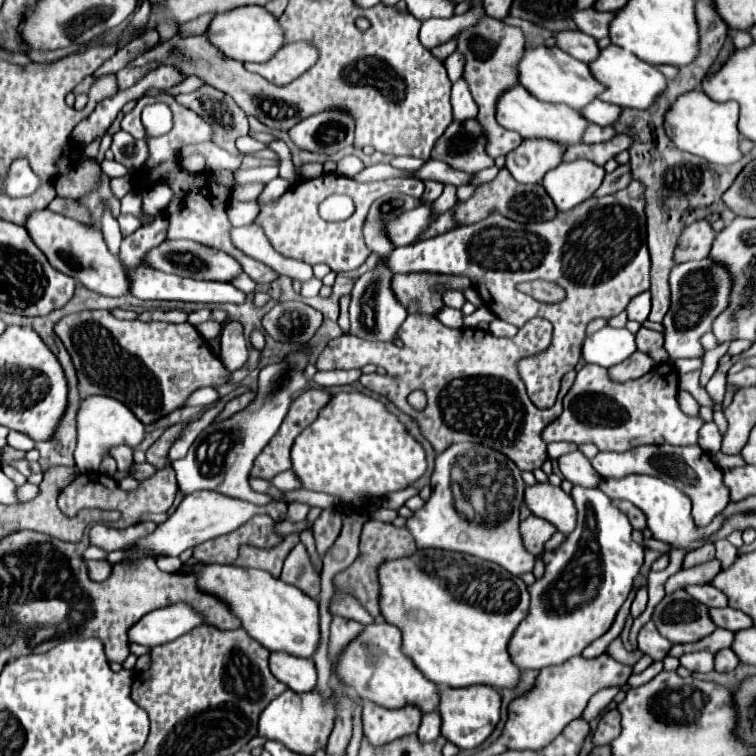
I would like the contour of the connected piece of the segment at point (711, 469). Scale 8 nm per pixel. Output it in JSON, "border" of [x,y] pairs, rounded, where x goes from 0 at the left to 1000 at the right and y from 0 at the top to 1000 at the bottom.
{"border":[[[848,589],[827,599],[790,599],[790,604],[782,610],[787,623],[806,634],[821,634],[827,628],[864,628],[877,634],[880,639],[888,639],[903,649],[914,665],[917,665],[917,687],[919,694],[933,697],[940,692],[946,681],[951,681],[962,665],[964,665],[964,649],[956,642],[956,626],[948,618],[948,612],[940,607],[938,599],[933,599],[925,589],[909,589],[909,591],[893,591],[893,589]]]}

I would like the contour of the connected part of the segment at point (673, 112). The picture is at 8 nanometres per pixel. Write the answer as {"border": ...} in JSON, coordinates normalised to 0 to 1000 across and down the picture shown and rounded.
{"border":[[[927,118],[919,120],[909,120],[909,126],[898,126],[898,131],[893,131],[893,136],[885,142],[882,152],[880,152],[880,173],[882,181],[890,184],[890,189],[909,202],[925,205],[940,216],[948,218],[964,218],[980,210],[980,200],[978,200],[978,171],[975,171],[975,160],[978,160],[978,139],[972,134],[962,134],[962,136],[948,136],[943,131],[938,131]]]}

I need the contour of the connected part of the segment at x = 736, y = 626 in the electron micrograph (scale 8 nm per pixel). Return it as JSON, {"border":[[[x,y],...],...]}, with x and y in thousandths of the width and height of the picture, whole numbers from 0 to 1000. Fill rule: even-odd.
{"border":[[[954,803],[954,806],[938,806],[940,808],[940,819],[946,819],[946,827],[954,832],[964,832],[964,835],[980,835],[993,829],[993,819],[975,806],[967,803]]]}

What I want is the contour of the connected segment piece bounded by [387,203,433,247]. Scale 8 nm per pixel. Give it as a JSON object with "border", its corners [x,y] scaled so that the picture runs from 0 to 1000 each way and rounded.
{"border":[[[554,271],[552,276],[538,279],[528,290],[512,295],[512,313],[517,316],[517,321],[522,321],[522,327],[541,324],[554,313],[554,308],[567,300],[570,292],[570,271]]]}

